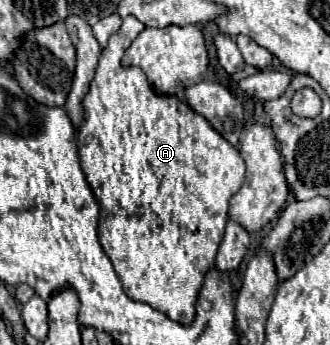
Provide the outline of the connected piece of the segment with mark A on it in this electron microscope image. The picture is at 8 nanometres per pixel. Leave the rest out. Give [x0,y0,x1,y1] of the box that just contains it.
[78,17,244,325]

